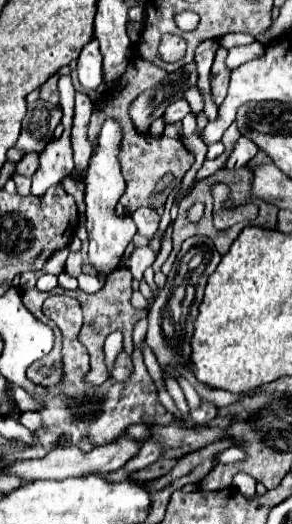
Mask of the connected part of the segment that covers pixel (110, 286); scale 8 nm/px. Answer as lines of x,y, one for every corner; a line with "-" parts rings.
116,269
104,283
104,287
92,295
76,289
76,291
66,291
62,287
56,287
52,289
50,293
68,293
72,295
74,299
78,299
82,303
82,309
84,309
84,329
80,331
80,343
88,349
90,353
90,371
84,375
84,383
88,385
102,385
106,379
108,379
108,373
106,373
106,365
104,365
104,351
102,351
102,345
104,345
104,339
114,333
114,331
122,331
123,335
123,348
128,355
132,355
132,349
134,349
134,343
132,343
132,329
134,325
144,319
148,315
148,311
138,311
130,305
130,295
132,295
132,273
128,269

